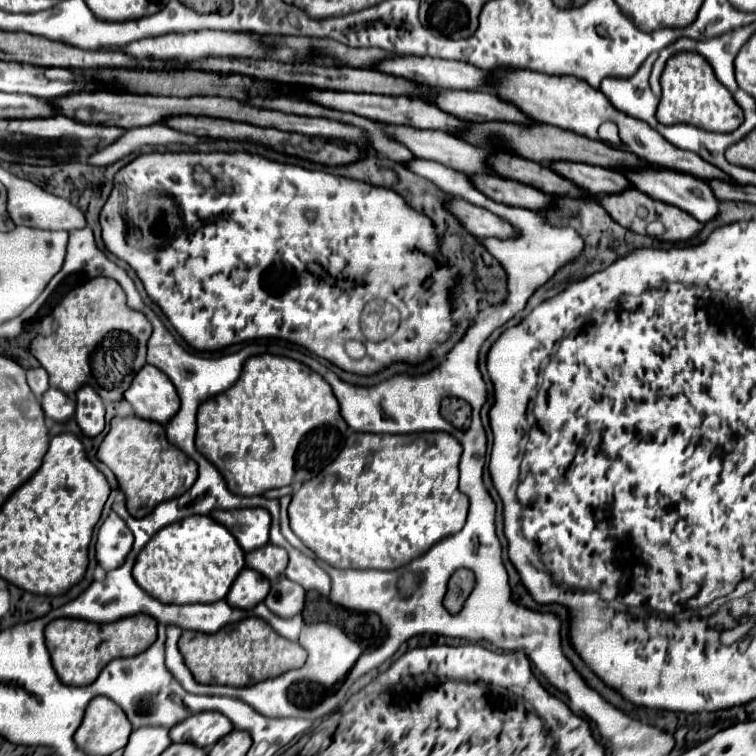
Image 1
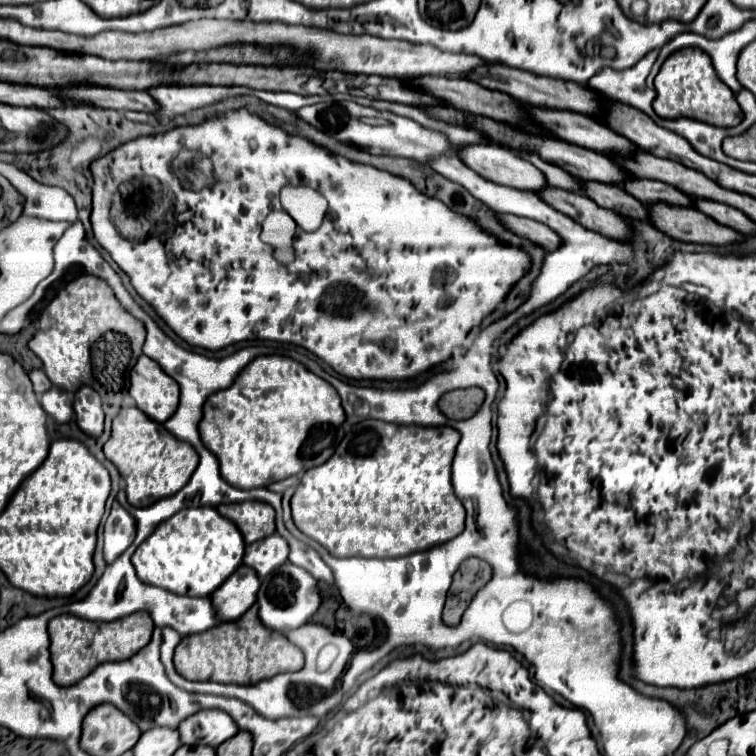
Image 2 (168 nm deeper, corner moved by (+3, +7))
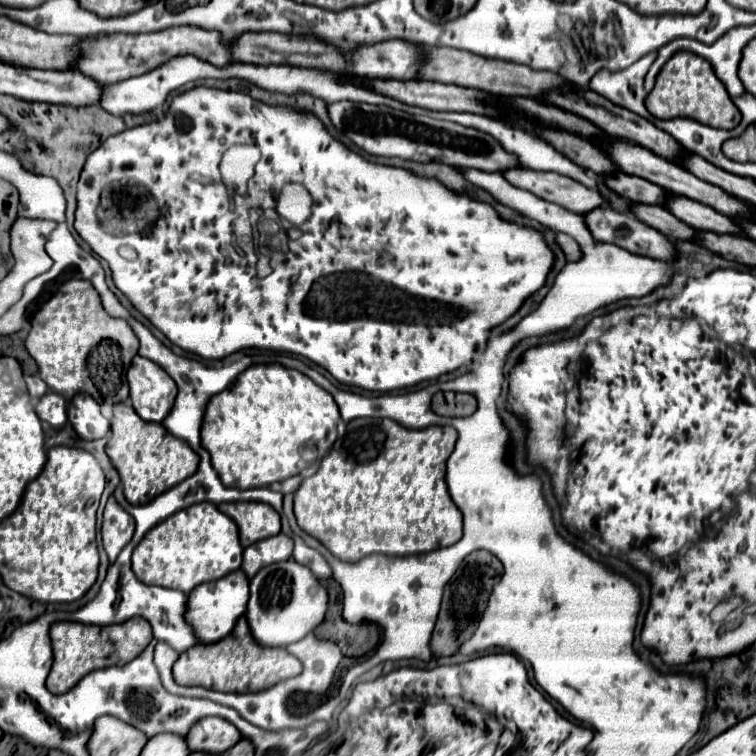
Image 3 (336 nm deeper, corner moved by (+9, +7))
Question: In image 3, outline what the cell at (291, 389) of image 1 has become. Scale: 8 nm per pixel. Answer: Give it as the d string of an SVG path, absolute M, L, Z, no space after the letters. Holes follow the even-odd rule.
M254 364L244 370L230 388L210 398L200 436L202 446L212 456L212 466L218 472L222 484L238 490L248 490L286 480L298 474L302 468L312 466L318 456L324 458L326 450L330 450L336 442L338 420L340 412L336 402L332 396L328 396L328 392L324 392L324 388L314 384L314 380L280 364Z

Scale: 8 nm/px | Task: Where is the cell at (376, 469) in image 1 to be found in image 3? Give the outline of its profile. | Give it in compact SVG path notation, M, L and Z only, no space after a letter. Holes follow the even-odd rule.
M388 418L348 422L344 436L294 494L298 526L346 562L368 554L424 554L458 542L462 514L444 482L446 460L456 438L452 426L408 430Z

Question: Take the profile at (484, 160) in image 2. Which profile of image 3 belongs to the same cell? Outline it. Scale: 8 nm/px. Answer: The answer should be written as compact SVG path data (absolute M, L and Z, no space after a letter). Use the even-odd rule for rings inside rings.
M518 166L518 168L506 168L502 174L510 184L524 188L562 208L570 208L576 214L586 214L590 212L590 208L606 204L604 198L598 194L598 190L590 190L580 182L568 180L566 176L554 172L536 172Z

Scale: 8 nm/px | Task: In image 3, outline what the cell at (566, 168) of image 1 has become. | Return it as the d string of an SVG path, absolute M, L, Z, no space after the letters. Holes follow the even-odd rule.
M670 194L664 200L664 208L668 208L668 212L672 212L682 222L690 224L694 230L710 230L710 232L718 232L718 234L744 236L740 232L740 228L736 228L736 224L732 220L728 220L728 216L716 212L714 208L710 208L702 202L690 200L688 196Z

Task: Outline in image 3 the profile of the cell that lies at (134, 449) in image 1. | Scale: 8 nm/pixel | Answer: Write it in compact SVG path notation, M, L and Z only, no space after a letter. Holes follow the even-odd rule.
M128 404L114 406L112 436L106 444L106 454L120 474L124 496L130 504L148 504L172 486L192 476L198 468L198 454L184 442L172 436L162 424L144 422Z

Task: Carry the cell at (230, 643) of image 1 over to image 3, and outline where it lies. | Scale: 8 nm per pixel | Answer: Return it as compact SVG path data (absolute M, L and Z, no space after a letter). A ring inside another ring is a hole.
M242 616L224 640L216 644L196 644L182 652L172 672L174 680L182 686L204 686L220 692L258 692L270 688L270 684L298 676L302 672L302 664L284 648L260 646L252 638L248 620Z

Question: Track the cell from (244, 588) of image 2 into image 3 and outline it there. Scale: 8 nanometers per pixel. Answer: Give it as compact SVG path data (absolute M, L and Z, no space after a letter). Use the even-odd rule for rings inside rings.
M242 570L230 572L224 580L216 580L216 584L200 584L200 588L188 596L188 622L196 626L196 636L200 636L202 644L218 642L232 632L236 620L246 612L246 604L248 576L244 576Z

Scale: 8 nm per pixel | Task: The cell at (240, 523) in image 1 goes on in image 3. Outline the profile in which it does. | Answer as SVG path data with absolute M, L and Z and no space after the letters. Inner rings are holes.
M228 502L228 504L220 504L218 510L236 522L242 548L280 532L280 516L268 504L262 504L262 502Z

